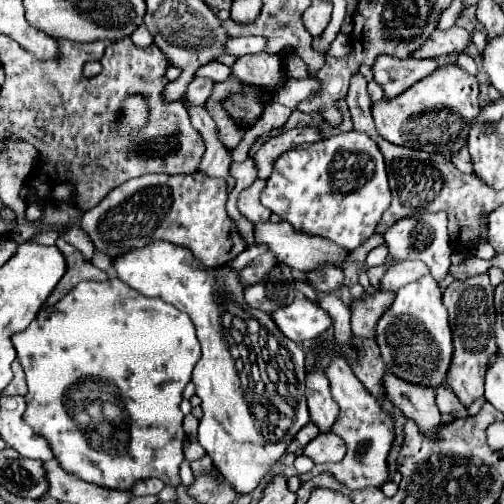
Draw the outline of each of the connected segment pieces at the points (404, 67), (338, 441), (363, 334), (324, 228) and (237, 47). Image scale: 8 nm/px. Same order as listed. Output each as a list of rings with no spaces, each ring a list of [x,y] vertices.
[[[380,56],[372,66],[374,80],[382,86],[386,98],[396,98],[412,84],[434,72],[436,60],[396,60],[392,56]]]
[[[322,432],[314,440],[310,440],[304,448],[304,456],[312,458],[316,464],[322,462],[338,462],[346,454],[346,444],[340,436],[332,432]]]
[[[376,292],[374,296],[364,296],[364,300],[352,302],[352,332],[358,338],[372,338],[376,336],[376,324],[388,312],[394,300],[392,292]]]
[[[356,130],[292,148],[276,160],[274,172],[268,178],[268,184],[260,196],[260,202],[266,208],[270,208],[274,214],[278,214],[282,220],[290,222],[294,228],[314,236],[330,238],[338,246],[346,250],[354,250],[370,234],[374,234],[382,212],[390,204],[390,188],[388,188],[388,176],[386,176],[382,152],[366,132],[356,132]]]
[[[240,36],[240,38],[230,38],[228,40],[228,54],[234,56],[246,56],[246,54],[256,54],[266,50],[268,40],[264,36]]]

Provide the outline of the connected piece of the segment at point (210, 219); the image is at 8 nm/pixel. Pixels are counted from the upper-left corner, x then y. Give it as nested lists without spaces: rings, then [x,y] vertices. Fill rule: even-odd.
[[[204,172],[176,176],[146,174],[114,188],[82,216],[80,224],[90,234],[96,250],[102,250],[110,258],[154,240],[166,240],[190,248],[206,268],[218,268],[248,248],[236,220],[226,214],[226,198],[228,184],[224,178],[204,176]]]

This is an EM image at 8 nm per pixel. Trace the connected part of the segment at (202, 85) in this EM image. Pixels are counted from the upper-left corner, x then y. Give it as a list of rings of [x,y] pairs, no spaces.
[[[194,76],[194,80],[188,84],[188,88],[180,100],[182,100],[184,108],[192,108],[192,106],[206,108],[206,102],[210,100],[212,90],[214,90],[214,82],[210,78]]]

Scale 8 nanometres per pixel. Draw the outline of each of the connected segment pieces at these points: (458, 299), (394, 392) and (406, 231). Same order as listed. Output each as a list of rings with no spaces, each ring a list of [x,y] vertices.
[[[488,274],[474,276],[464,282],[452,282],[442,296],[442,302],[448,310],[448,322],[452,330],[452,362],[446,374],[446,384],[454,390],[458,400],[468,408],[474,400],[484,394],[484,372],[488,360],[498,352],[494,336],[494,304],[492,304],[492,286]]]
[[[390,372],[384,378],[384,388],[386,388],[386,398],[392,400],[408,418],[412,418],[414,422],[418,422],[422,432],[434,432],[442,422],[440,422],[440,410],[436,406],[434,400],[434,390],[428,386],[420,386],[420,384],[410,384],[406,380],[398,380],[398,376],[390,376]]]
[[[436,212],[436,214],[422,214],[422,216],[408,216],[408,218],[400,218],[396,220],[384,234],[384,240],[388,244],[390,256],[398,258],[398,260],[422,260],[426,262],[426,266],[430,268],[430,273],[434,280],[440,284],[444,280],[444,276],[448,274],[448,266],[450,266],[450,254],[454,252],[454,246],[450,242],[448,236],[448,228],[446,228],[446,214],[444,212]]]

